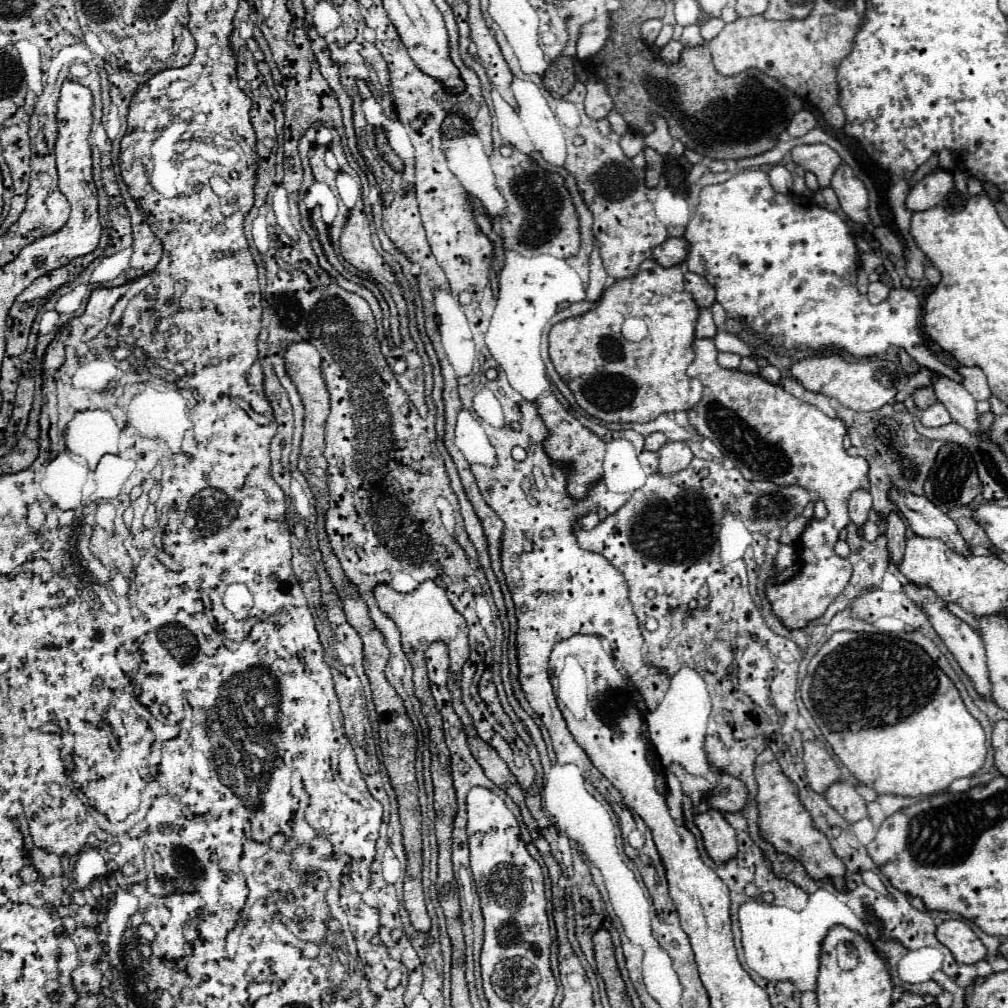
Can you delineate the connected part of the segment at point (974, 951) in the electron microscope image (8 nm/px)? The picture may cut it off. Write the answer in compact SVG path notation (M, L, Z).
M952 918L942 922L936 930L936 936L944 946L950 948L956 962L960 964L976 964L984 960L988 954L986 946L964 920Z

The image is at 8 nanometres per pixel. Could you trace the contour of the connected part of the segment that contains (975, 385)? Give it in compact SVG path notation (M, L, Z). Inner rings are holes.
M960 366L958 372L964 376L964 388L976 400L988 400L992 396L992 392L988 388L988 380L978 366Z

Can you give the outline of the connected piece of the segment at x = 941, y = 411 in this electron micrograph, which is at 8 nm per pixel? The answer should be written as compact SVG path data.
M936 402L922 412L922 424L924 426L944 426L950 422L952 422L950 412L942 406L942 402Z

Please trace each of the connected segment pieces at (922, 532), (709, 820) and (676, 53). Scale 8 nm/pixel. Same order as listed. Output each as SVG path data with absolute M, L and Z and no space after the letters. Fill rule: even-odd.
M890 490L890 498L894 500L900 514L910 522L910 530L914 534L924 538L938 538L954 552L962 556L972 556L972 550L968 542L960 536L954 520L944 514L938 506L934 506L926 496Z
M708 810L704 814L698 814L694 818L694 824L702 832L702 840L708 856L716 864L722 864L734 858L734 854L738 852L736 834L734 834L734 828L726 822L726 818L718 810Z
M668 42L660 52L662 52L662 60L666 62L666 64L674 64L674 62L678 62L678 58L680 58L680 52L682 52L682 44L680 42Z

